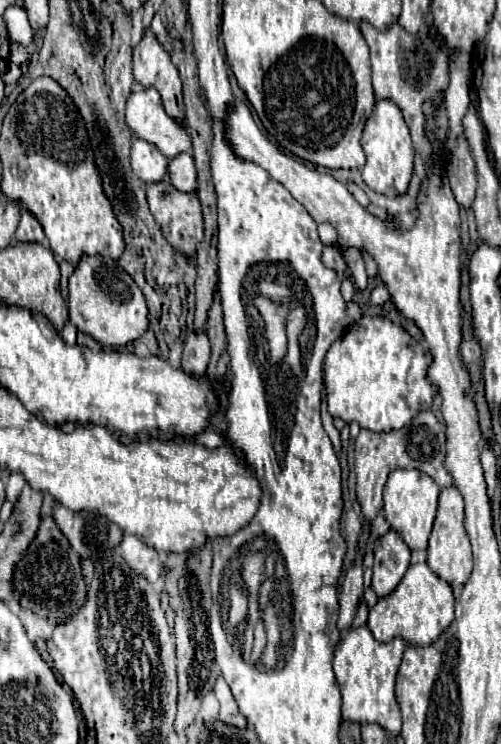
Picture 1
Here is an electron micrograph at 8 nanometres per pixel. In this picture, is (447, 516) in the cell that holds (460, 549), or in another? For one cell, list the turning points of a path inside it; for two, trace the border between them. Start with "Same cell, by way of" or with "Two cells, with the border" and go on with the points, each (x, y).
Same cell, by way of (456, 550)

